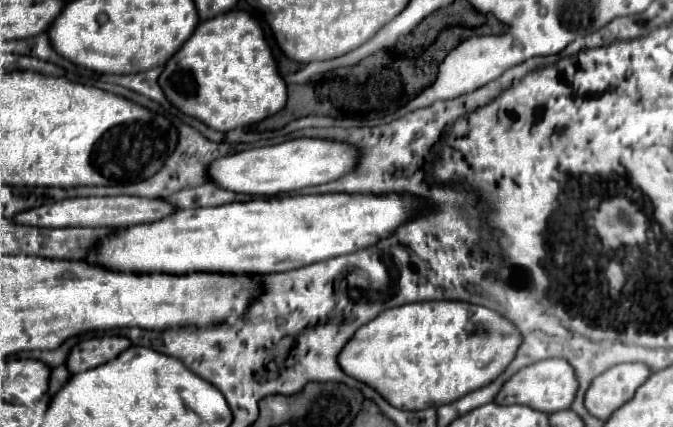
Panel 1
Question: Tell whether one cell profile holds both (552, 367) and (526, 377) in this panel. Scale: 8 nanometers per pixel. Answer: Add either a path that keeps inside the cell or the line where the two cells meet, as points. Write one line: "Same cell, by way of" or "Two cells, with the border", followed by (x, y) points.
Same cell, by way of (539, 369)

